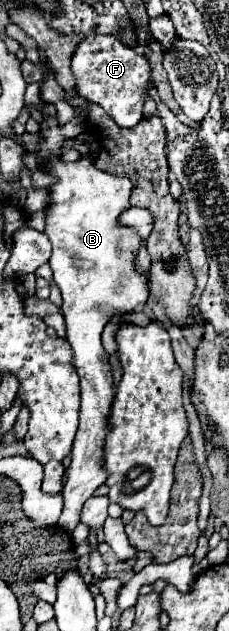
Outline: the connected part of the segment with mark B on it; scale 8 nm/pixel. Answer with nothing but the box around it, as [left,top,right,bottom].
[41,118,149,532]

